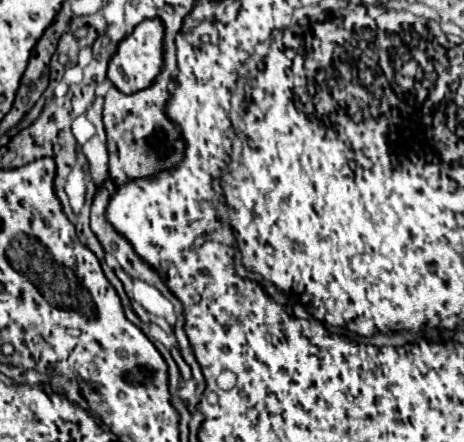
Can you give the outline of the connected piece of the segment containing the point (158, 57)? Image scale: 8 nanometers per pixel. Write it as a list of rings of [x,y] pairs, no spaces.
[[[148,18],[140,22],[134,32],[118,44],[116,54],[108,64],[110,82],[124,94],[134,94],[150,88],[156,82],[156,76],[164,68],[164,22],[160,18]]]

